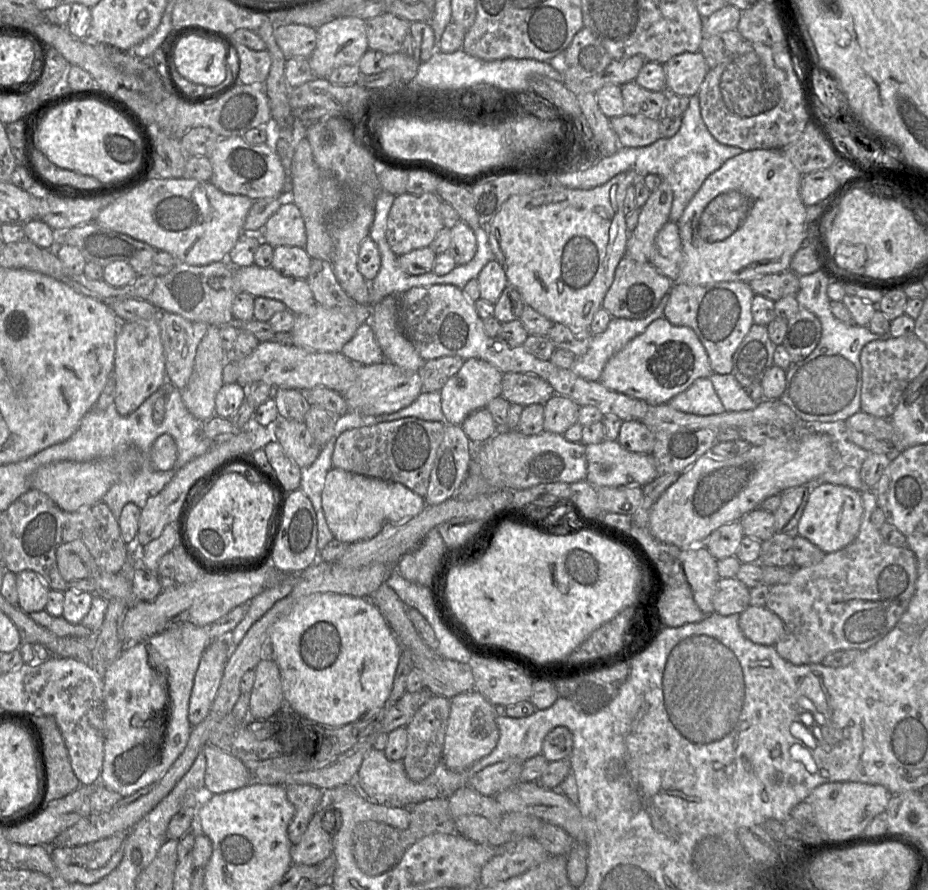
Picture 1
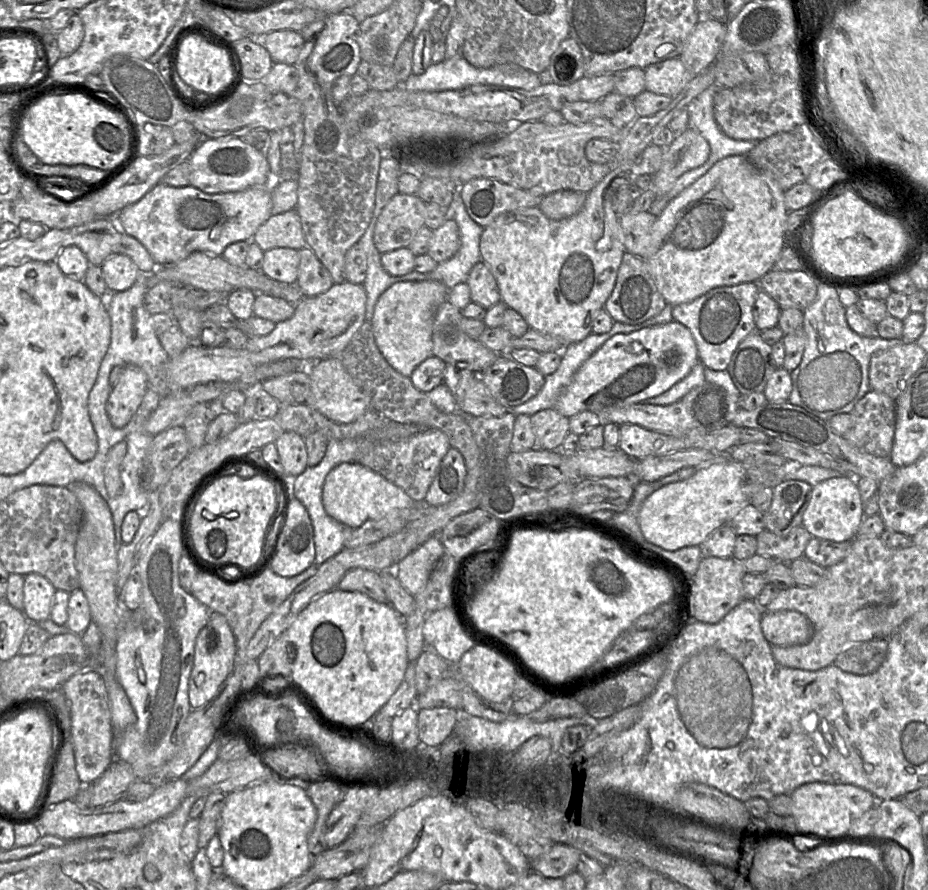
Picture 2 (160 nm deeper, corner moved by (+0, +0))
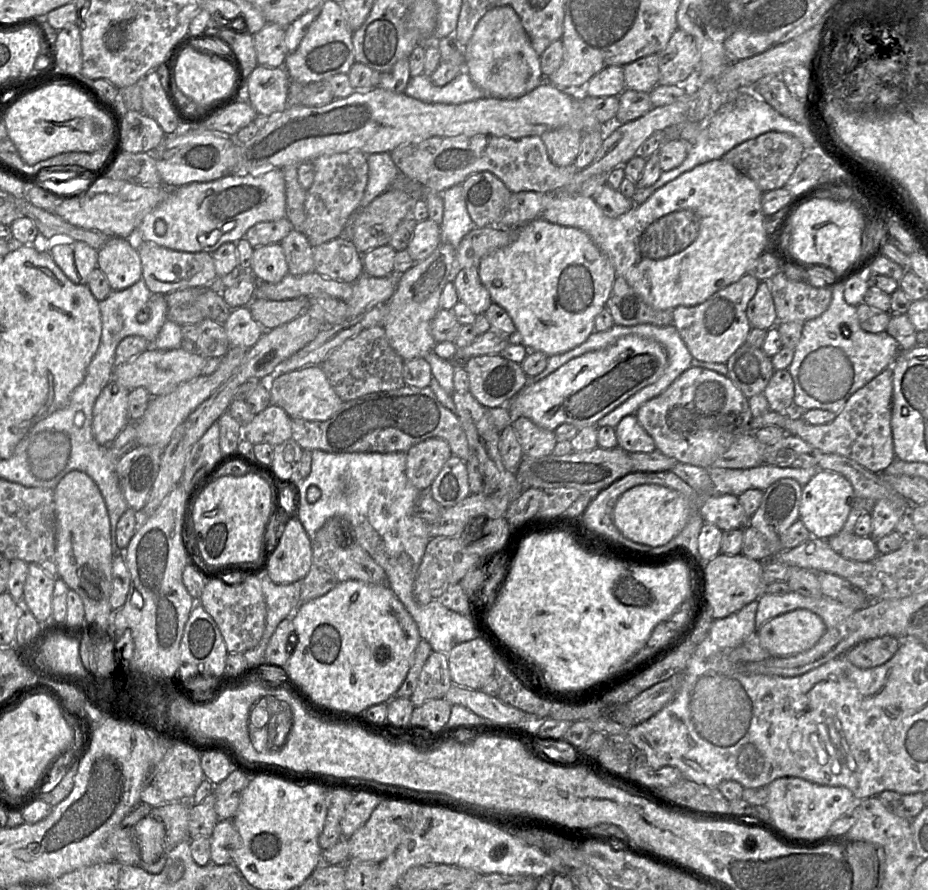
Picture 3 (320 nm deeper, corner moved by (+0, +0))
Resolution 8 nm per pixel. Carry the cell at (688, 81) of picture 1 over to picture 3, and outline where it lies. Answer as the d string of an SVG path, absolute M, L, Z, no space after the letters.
M656 54L642 57L623 68L627 89L650 92L659 84L658 56Z

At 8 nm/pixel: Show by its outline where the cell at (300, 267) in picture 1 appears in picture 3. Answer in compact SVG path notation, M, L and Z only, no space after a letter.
M280 243L254 248L251 273L260 282L277 283L289 272L286 257Z

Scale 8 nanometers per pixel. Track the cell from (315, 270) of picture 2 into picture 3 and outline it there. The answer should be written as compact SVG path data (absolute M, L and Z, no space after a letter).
M292 229L280 244L286 257L289 274L300 276L315 272L313 247L304 233Z

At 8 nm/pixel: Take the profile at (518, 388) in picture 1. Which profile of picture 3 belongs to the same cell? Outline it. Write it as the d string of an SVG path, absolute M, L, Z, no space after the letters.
M500 354L474 356L458 363L463 363L468 373L469 392L486 408L508 404L529 382L521 364Z

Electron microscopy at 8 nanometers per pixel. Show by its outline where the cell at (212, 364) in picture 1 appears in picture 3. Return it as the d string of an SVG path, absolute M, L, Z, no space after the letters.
M271 404L242 428L242 438L253 445L281 444L292 439L291 418L280 406Z

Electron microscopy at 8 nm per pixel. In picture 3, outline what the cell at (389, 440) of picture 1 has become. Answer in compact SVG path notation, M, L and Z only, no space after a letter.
M428 438L406 452L406 476L420 491L428 491L446 461L452 455L441 438Z

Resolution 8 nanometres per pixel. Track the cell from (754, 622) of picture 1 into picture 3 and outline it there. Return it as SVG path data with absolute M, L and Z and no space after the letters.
M796 609L769 620L758 629L757 634L771 657L786 657L811 649L826 630L817 614Z

